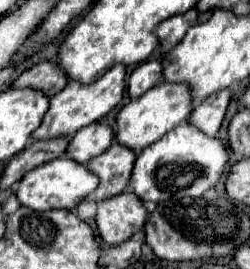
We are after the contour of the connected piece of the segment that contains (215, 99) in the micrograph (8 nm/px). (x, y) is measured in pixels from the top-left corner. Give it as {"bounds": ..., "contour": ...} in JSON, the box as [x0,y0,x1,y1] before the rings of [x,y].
{"bounds":[189,90,231,136],"contour":[[[221,90],[217,94],[211,94],[209,98],[197,102],[197,106],[193,108],[193,112],[189,116],[189,124],[197,126],[203,134],[215,136],[223,122],[229,100],[231,100],[231,92]]]}

